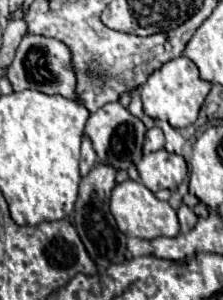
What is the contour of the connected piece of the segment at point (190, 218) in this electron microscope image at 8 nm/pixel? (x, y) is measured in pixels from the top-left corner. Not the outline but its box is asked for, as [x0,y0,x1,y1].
[177,205,197,233]

